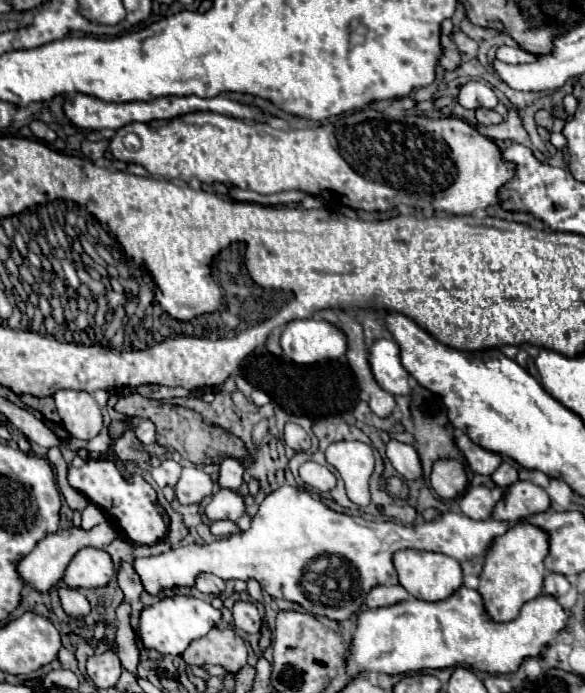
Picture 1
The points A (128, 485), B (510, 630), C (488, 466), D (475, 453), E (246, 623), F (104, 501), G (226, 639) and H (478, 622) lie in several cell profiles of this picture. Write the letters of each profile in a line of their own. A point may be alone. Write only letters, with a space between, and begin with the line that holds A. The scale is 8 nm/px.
A F
B H
C D
E
G

